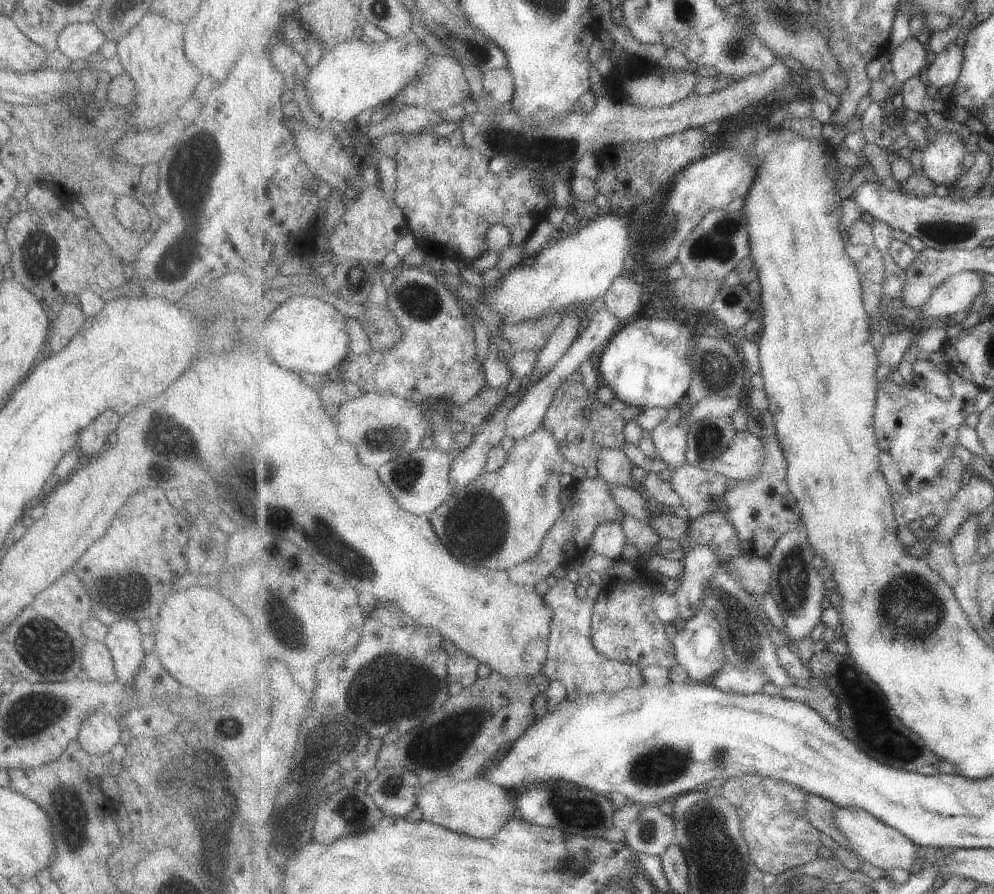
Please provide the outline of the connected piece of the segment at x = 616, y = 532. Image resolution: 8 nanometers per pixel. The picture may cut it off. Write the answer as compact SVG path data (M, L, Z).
M617 521L598 524L594 532L594 538L590 544L590 553L607 556L613 561L619 560L623 554L623 548L627 543L627 536L623 532L621 524Z

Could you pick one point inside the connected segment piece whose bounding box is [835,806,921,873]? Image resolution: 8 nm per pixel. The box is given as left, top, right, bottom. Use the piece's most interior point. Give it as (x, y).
(870, 838)

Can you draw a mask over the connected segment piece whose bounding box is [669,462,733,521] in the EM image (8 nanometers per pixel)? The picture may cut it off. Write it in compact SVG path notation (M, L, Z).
M689 462L673 470L669 481L681 497L682 506L691 521L717 511L723 496L733 485L725 475L697 468Z

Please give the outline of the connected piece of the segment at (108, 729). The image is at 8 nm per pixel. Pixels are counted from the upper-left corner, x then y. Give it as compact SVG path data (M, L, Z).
M94 711L82 719L75 739L87 754L93 756L112 754L119 749L117 728L117 722L113 718L101 716L99 712Z

